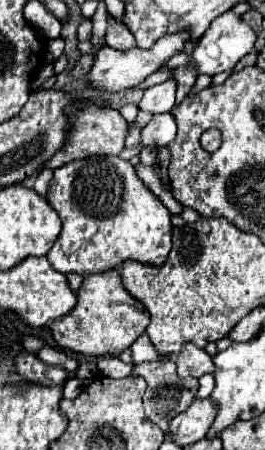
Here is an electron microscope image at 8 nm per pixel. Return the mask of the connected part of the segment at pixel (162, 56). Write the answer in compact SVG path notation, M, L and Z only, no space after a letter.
M164 35L156 47L152 49L130 49L130 51L116 51L108 45L104 45L98 53L96 53L96 59L94 59L94 65L92 65L92 71L88 73L88 83L90 87L98 89L98 91L124 91L124 89L130 89L134 85L138 85L140 81L144 81L150 73L158 71L158 67L170 59L172 55L180 53L184 49L184 41L188 39L188 35Z

